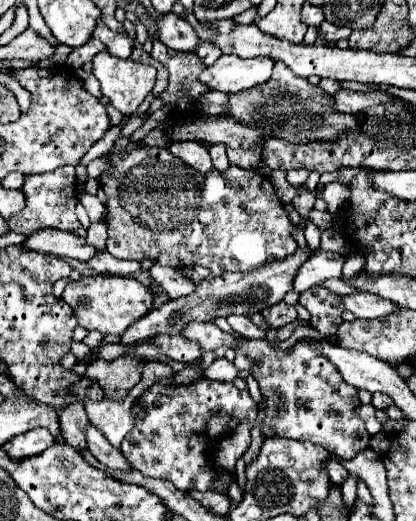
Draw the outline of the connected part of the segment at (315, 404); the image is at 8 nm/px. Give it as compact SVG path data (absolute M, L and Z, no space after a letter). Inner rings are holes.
M242 340L240 346L248 352L252 360L260 360L260 366L252 366L252 376L260 384L260 392L266 400L266 418L262 424L264 436L280 436L280 438L292 438L292 440L308 440L312 444L324 446L328 452L334 452L336 456L350 460L358 452L366 450L370 446L370 436L364 428L364 422L358 420L352 410L356 408L356 388L348 386L344 378L338 374L336 366L332 366L324 356L310 350L306 344L296 344L288 350L272 350L266 340Z

